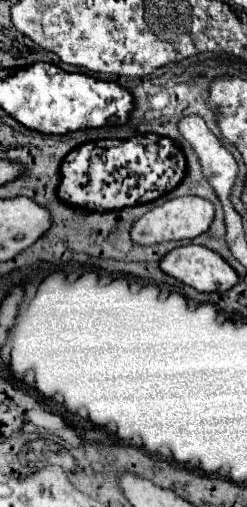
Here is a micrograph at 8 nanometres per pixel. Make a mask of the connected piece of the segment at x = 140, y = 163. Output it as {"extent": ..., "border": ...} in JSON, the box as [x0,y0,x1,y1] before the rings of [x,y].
{"extent":[60,135,186,211],"border":[[[136,135],[132,139],[106,139],[106,141],[92,141],[92,143],[84,143],[80,147],[76,147],[68,159],[64,159],[64,183],[60,183],[60,197],[62,201],[66,201],[68,205],[76,205],[76,207],[84,207],[88,211],[110,211],[110,209],[122,209],[122,207],[132,207],[132,205],[142,205],[142,203],[150,203],[156,201],[158,197],[164,195],[164,167],[172,167],[172,189],[184,179],[186,173],[186,155],[182,151],[182,147],[176,141],[170,141],[170,145],[174,145],[170,149],[170,153],[166,151],[166,155],[158,157],[162,161],[156,161],[156,151],[148,151],[148,147],[152,147],[152,143],[148,143],[148,135]]]}

